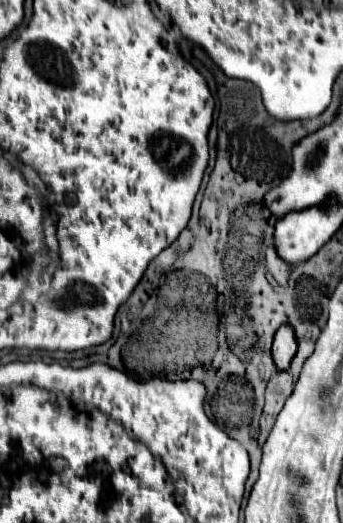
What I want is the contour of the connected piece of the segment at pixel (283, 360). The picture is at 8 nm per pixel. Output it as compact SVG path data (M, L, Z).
M283 324L277 332L275 332L275 340L273 340L273 358L275 358L275 366L279 370L287 370L291 358L297 352L297 338L295 338L295 330L289 324Z

